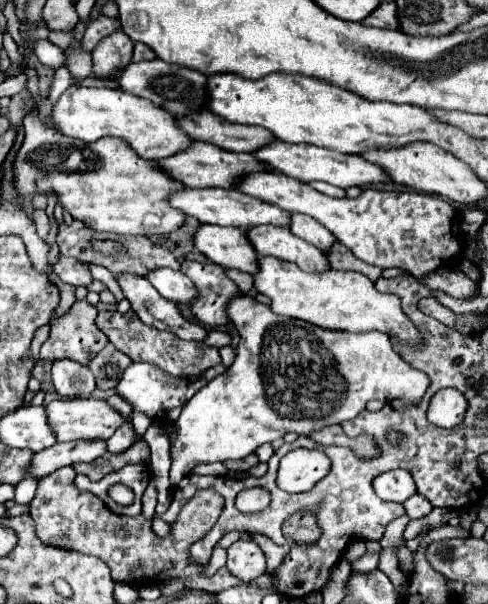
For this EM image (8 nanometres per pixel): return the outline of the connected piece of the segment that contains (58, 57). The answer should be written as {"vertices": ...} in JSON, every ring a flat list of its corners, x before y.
{"vertices":[[36,40,36,42,32,42,32,46,34,46,34,54,38,56,38,60,40,60,42,64,48,64,48,66,54,68,54,70,58,70,60,66,64,66,64,62,62,62,64,50,62,50,62,48,54,46,54,44,48,42,48,40]]}

